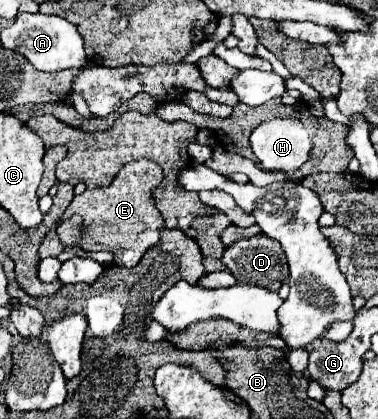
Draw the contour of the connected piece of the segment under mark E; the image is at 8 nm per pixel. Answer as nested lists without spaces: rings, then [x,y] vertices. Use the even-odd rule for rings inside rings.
[[[141,158],[125,165],[118,177],[112,181],[112,185],[76,195],[74,201],[68,205],[64,217],[82,215],[84,233],[80,245],[88,253],[112,251],[116,265],[134,267],[142,259],[142,255],[156,245],[162,231],[166,229],[164,217],[154,203],[154,190],[163,178],[159,165]]]

